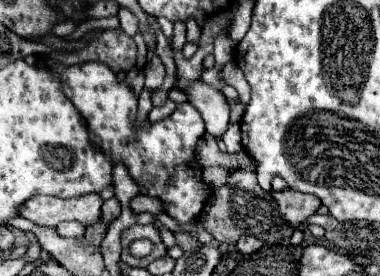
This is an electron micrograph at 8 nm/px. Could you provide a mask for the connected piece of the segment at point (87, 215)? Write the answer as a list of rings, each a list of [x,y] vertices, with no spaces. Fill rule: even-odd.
[[[84,194],[76,198],[36,196],[22,204],[20,216],[46,228],[54,228],[62,220],[76,220],[82,226],[90,226],[100,220],[102,204],[104,200],[100,194]]]

